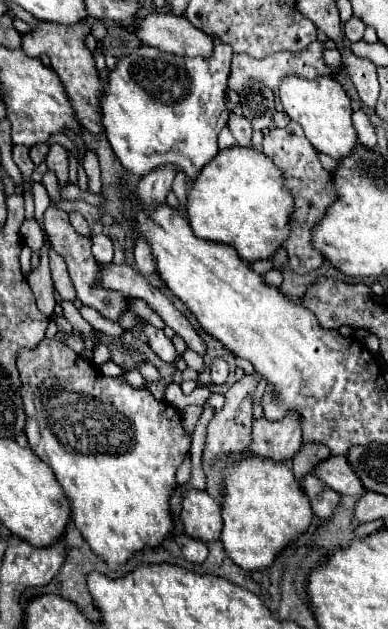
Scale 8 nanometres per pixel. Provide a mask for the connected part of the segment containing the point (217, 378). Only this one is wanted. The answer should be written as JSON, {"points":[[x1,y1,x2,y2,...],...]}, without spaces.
{"points":[[215,358,211,362,211,380,213,384,223,384,227,380,227,374,229,374,229,366,223,358]]}

